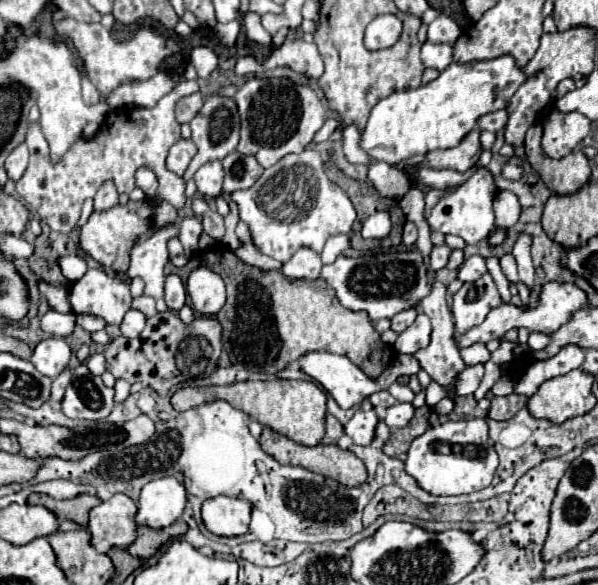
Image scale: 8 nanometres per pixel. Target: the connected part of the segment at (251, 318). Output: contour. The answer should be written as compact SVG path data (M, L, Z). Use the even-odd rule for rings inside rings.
M213 245L209 251L199 251L199 255L181 269L169 261L165 273L177 273L185 281L197 265L209 267L225 279L227 303L217 313L217 321L223 327L223 347L231 361L241 363L249 371L279 373L305 353L329 351L345 355L365 375L375 379L393 361L393 347L381 341L381 335L373 329L367 313L345 309L323 279L291 281L281 271L261 271L243 263L225 245Z

